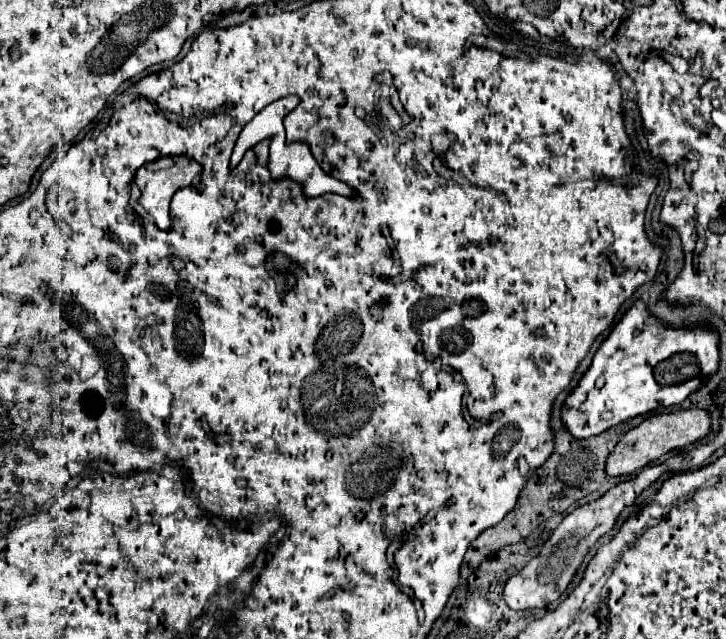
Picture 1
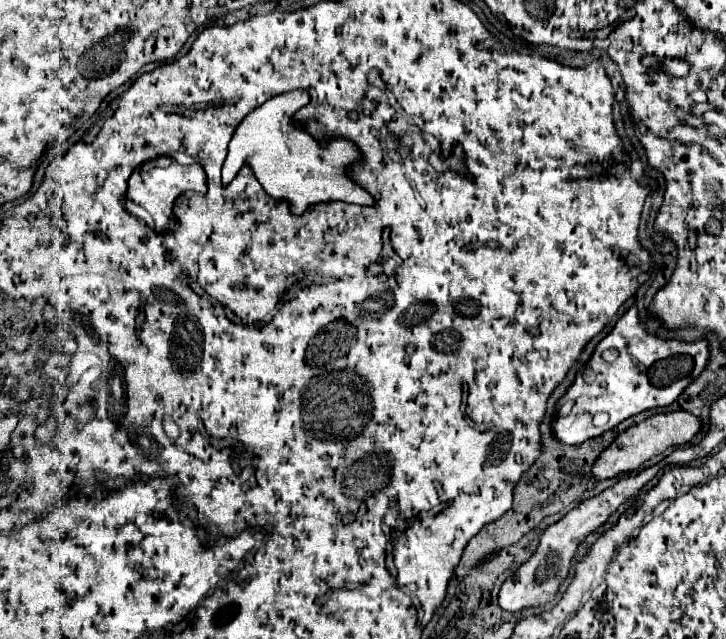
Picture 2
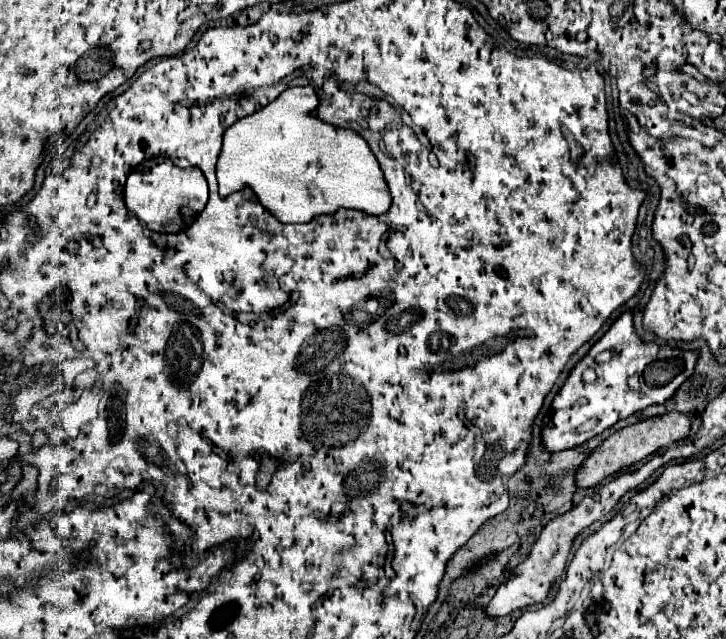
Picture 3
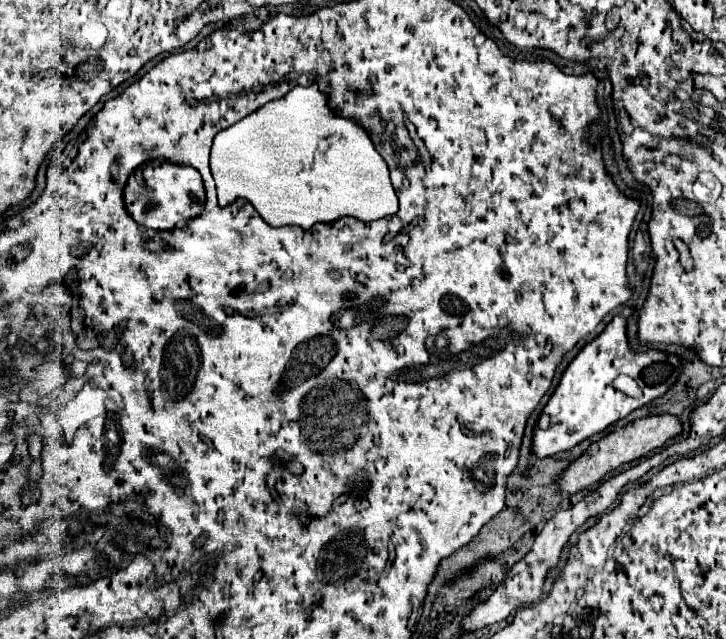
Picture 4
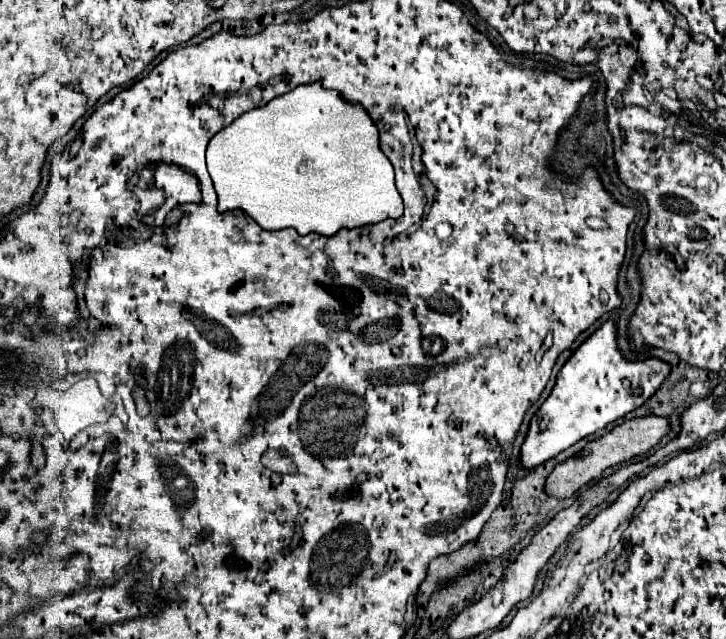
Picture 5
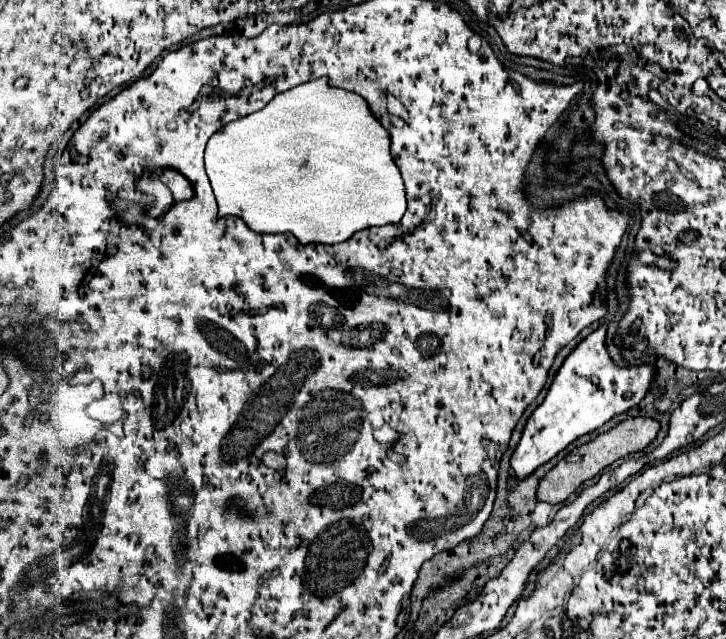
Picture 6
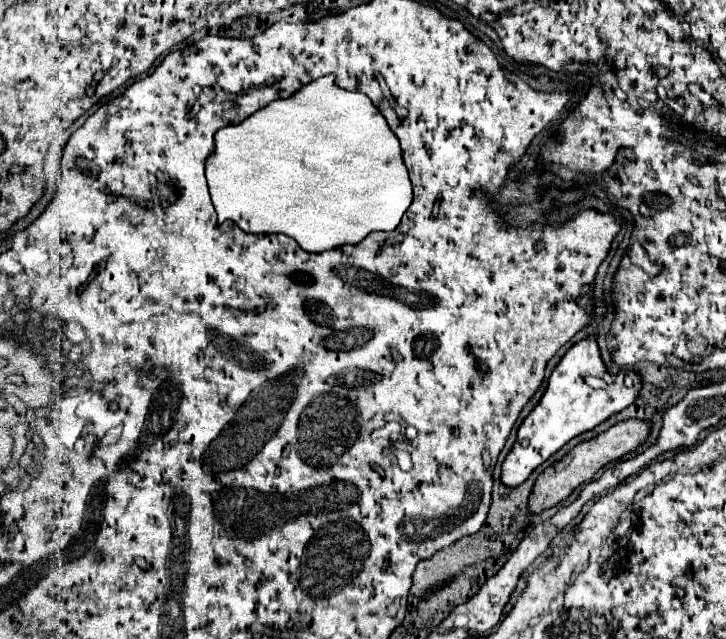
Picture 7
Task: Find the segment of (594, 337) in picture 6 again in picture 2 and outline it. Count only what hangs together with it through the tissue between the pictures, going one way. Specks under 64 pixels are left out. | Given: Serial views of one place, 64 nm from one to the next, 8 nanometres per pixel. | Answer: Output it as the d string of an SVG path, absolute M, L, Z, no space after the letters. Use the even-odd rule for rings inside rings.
M632 306L612 328L612 332L596 346L586 368L594 372L594 380L586 382L582 372L576 376L574 384L562 396L558 406L564 402L574 402L570 414L558 414L552 428L556 438L562 444L580 444L588 438L596 438L606 430L612 430L622 420L636 416L650 408L670 406L680 398L688 384L692 384L708 366L710 348L708 340L700 338L694 342L686 340L664 340L652 332L648 332L638 316L638 308ZM606 352L614 352L612 356L604 356ZM606 412L608 422L604 426L594 426L594 416Z

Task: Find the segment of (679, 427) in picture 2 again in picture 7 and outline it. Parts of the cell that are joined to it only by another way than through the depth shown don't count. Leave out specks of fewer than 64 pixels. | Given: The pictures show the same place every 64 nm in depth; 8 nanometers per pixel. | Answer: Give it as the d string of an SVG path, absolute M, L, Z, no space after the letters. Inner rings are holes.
M624 420L614 424L612 428L608 428L606 432L598 434L596 438L578 444L574 450L570 450L562 460L558 460L554 466L548 466L536 480L532 496L530 496L530 512L532 514L540 514L546 508L552 508L556 504L560 504L562 500L566 500L580 484L590 482L606 464L630 454L632 450L636 450L638 446L642 446L650 434L650 424L646 420Z

